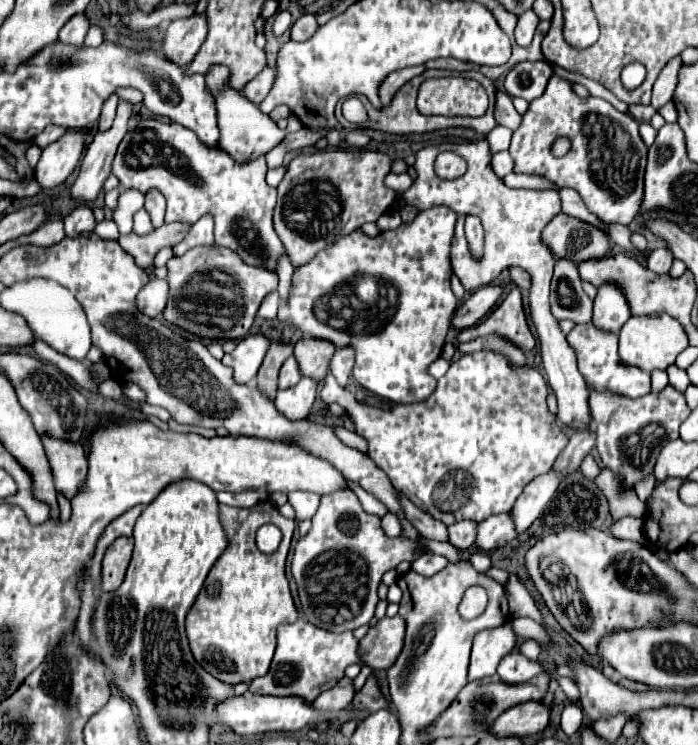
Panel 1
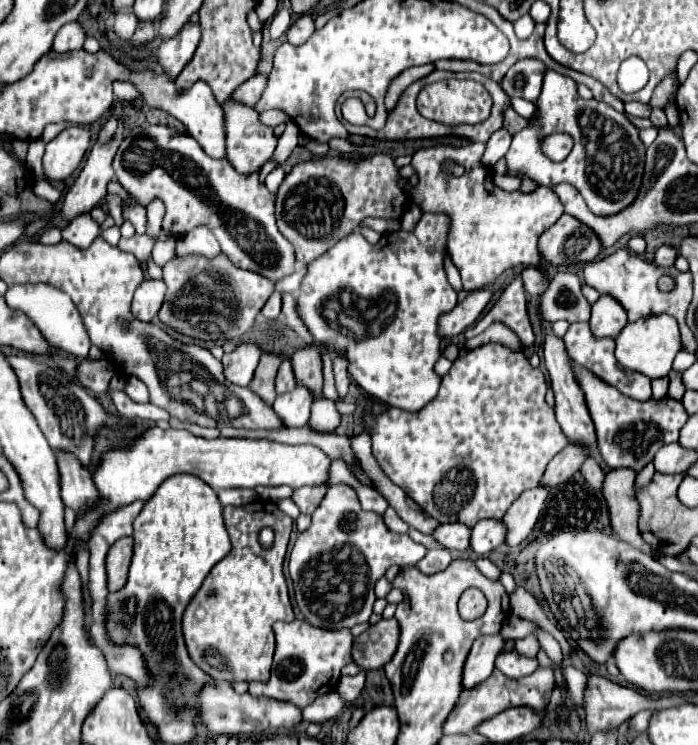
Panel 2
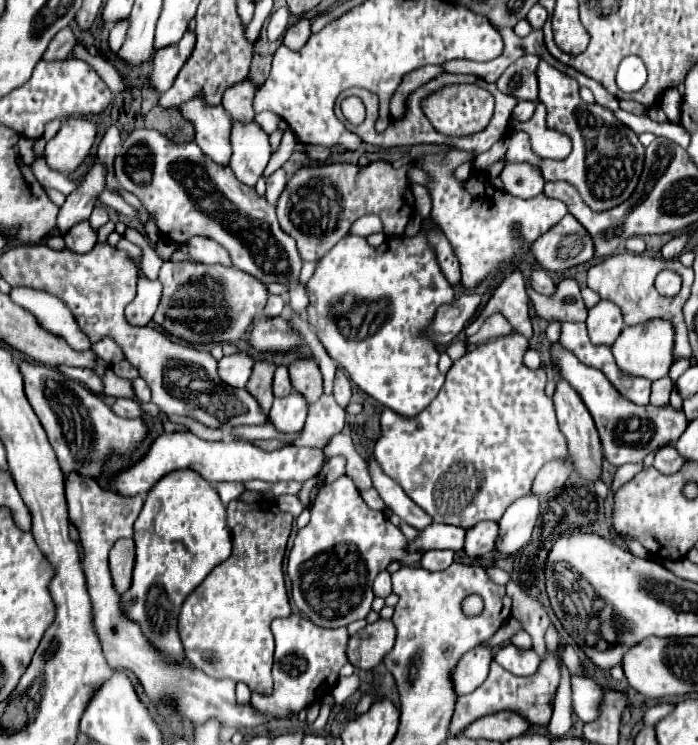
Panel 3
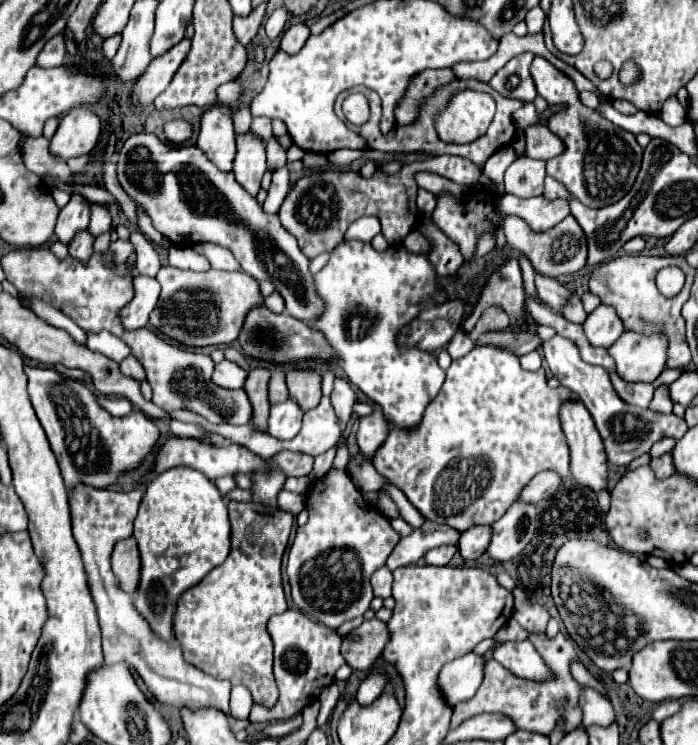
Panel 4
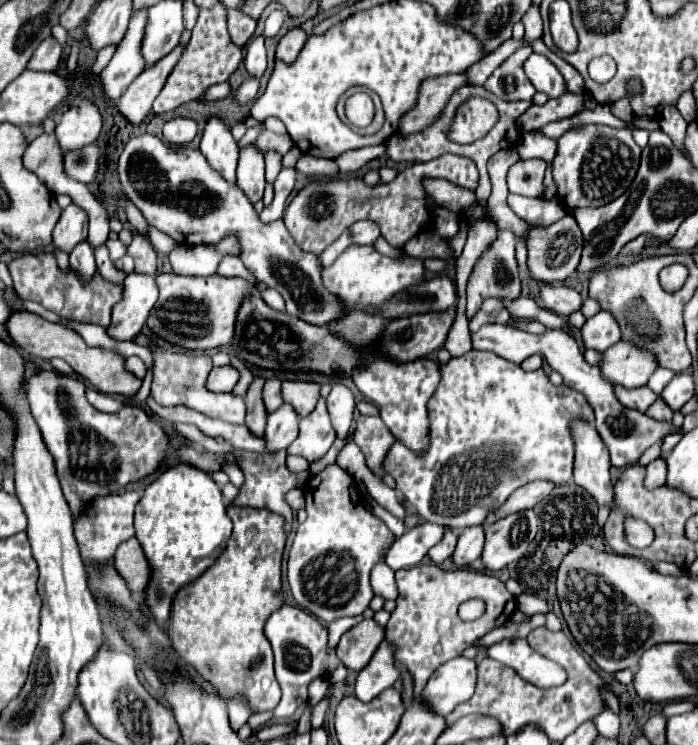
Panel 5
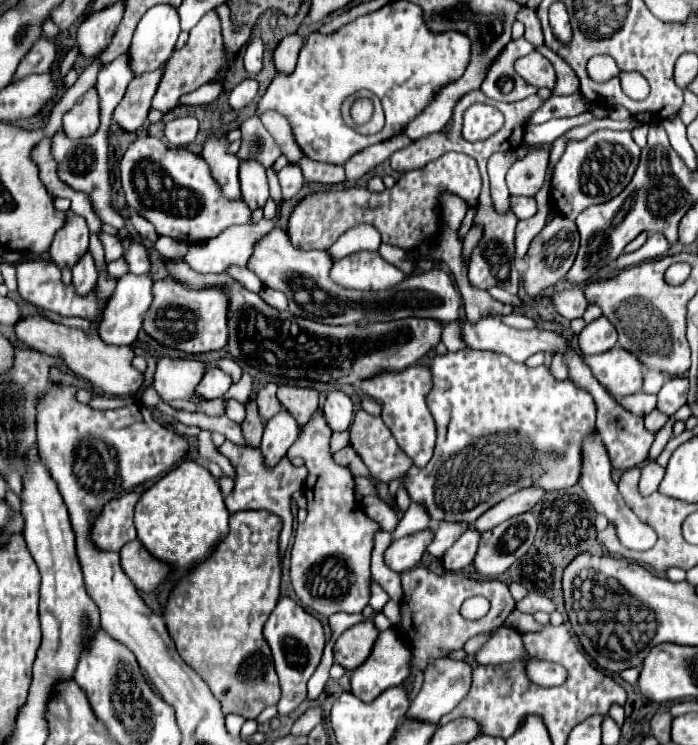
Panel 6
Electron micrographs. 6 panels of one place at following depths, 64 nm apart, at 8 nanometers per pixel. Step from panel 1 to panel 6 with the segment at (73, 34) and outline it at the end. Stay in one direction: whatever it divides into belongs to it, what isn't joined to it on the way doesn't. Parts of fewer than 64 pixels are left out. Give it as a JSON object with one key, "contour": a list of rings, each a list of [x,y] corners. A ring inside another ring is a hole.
{"contour":[[[46,38],[38,40],[34,44],[34,48],[26,54],[26,58],[20,62],[14,80],[24,78],[28,74],[42,74],[42,72],[50,72],[54,60],[58,54],[58,46]]]}

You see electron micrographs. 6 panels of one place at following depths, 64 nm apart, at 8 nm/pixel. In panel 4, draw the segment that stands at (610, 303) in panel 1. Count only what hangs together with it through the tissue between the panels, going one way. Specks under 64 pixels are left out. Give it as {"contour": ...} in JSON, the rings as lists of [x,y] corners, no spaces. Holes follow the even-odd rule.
{"contour":[[[600,304],[592,314],[588,314],[584,322],[584,332],[592,346],[610,348],[612,342],[624,332],[624,326],[612,306]]]}

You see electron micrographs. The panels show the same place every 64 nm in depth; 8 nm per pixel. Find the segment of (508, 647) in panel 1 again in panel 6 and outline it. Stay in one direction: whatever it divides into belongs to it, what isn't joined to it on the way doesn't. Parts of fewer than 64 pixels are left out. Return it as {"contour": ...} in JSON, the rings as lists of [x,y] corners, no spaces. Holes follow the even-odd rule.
{"contour":[[[444,658],[444,660],[432,660],[428,668],[430,670],[426,670],[426,674],[424,674],[422,690],[418,692],[418,696],[410,704],[410,710],[406,712],[406,716],[426,720],[426,722],[438,722],[444,714],[454,710],[458,706],[458,702],[462,702],[462,698],[466,698],[466,694],[470,692],[472,666],[464,660]]]}

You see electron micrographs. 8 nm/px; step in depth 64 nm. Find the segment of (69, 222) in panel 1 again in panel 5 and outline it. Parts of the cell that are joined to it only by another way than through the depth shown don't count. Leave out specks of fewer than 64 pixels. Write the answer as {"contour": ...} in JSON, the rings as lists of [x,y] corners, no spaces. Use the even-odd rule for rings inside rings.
{"contour":[[[80,242],[72,252],[70,252],[70,266],[80,272],[84,280],[90,280],[92,274],[96,272],[96,262],[94,262],[94,252],[90,242]]]}

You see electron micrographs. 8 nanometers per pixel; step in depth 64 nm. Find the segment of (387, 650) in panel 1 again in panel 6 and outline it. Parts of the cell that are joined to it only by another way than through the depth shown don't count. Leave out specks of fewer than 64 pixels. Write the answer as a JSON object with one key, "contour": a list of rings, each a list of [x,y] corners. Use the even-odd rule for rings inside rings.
{"contour":[[[370,620],[348,628],[336,640],[336,646],[334,646],[336,662],[340,666],[344,666],[346,670],[356,670],[358,666],[362,666],[362,662],[366,662],[366,658],[370,656],[378,634],[380,632],[376,630],[374,622],[370,622]]]}

